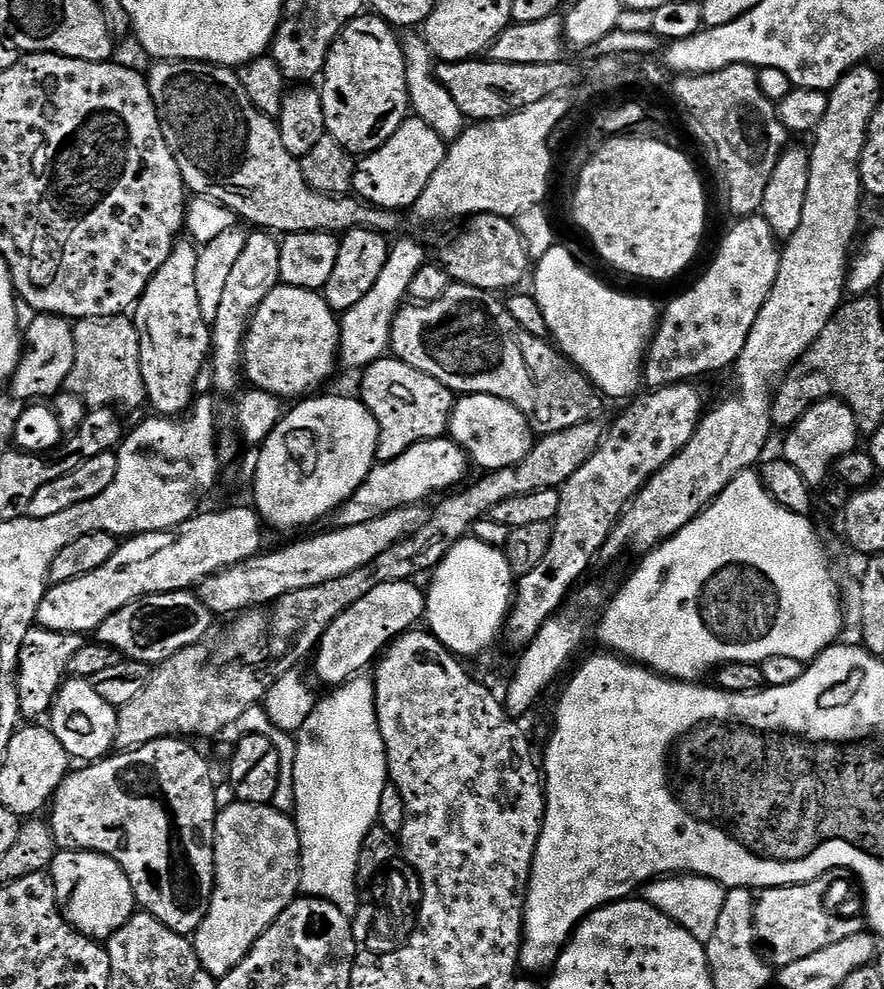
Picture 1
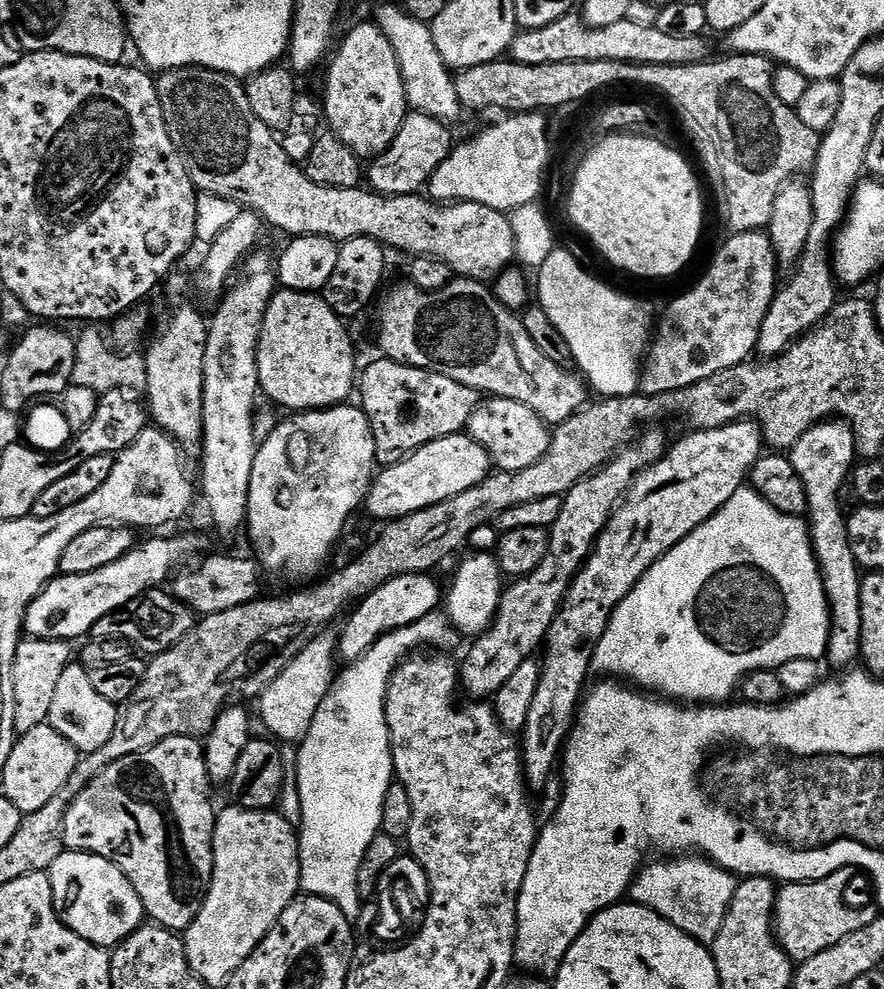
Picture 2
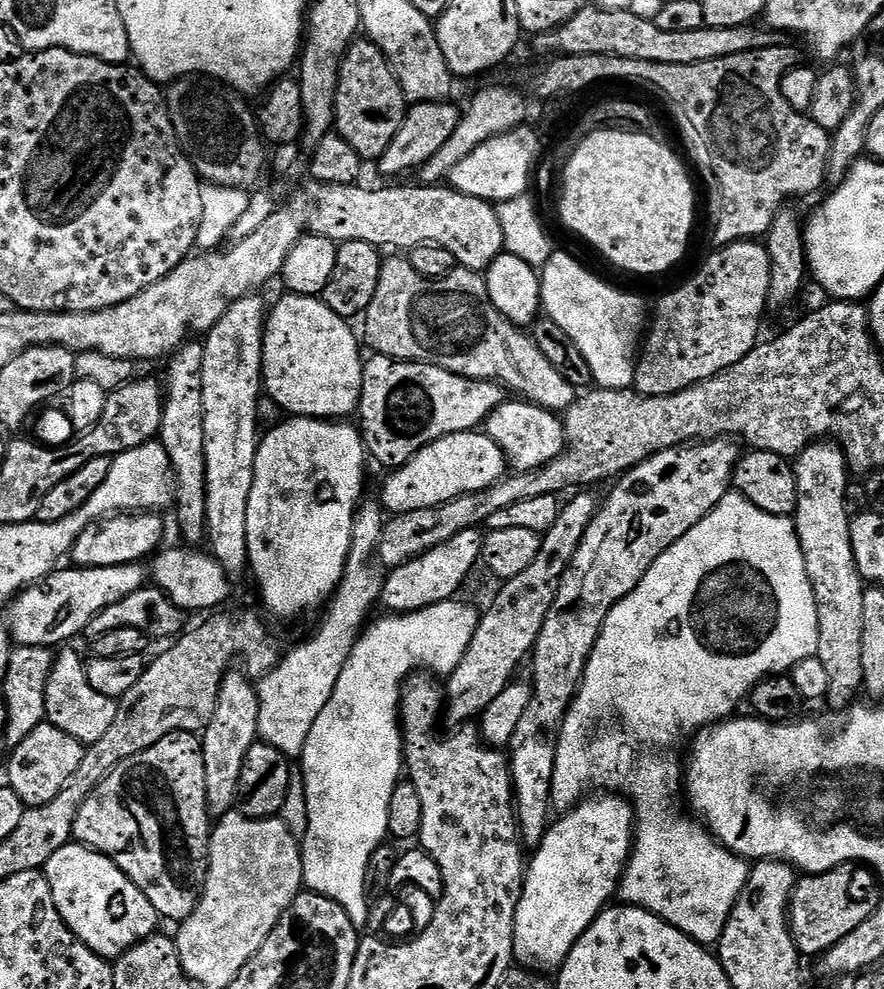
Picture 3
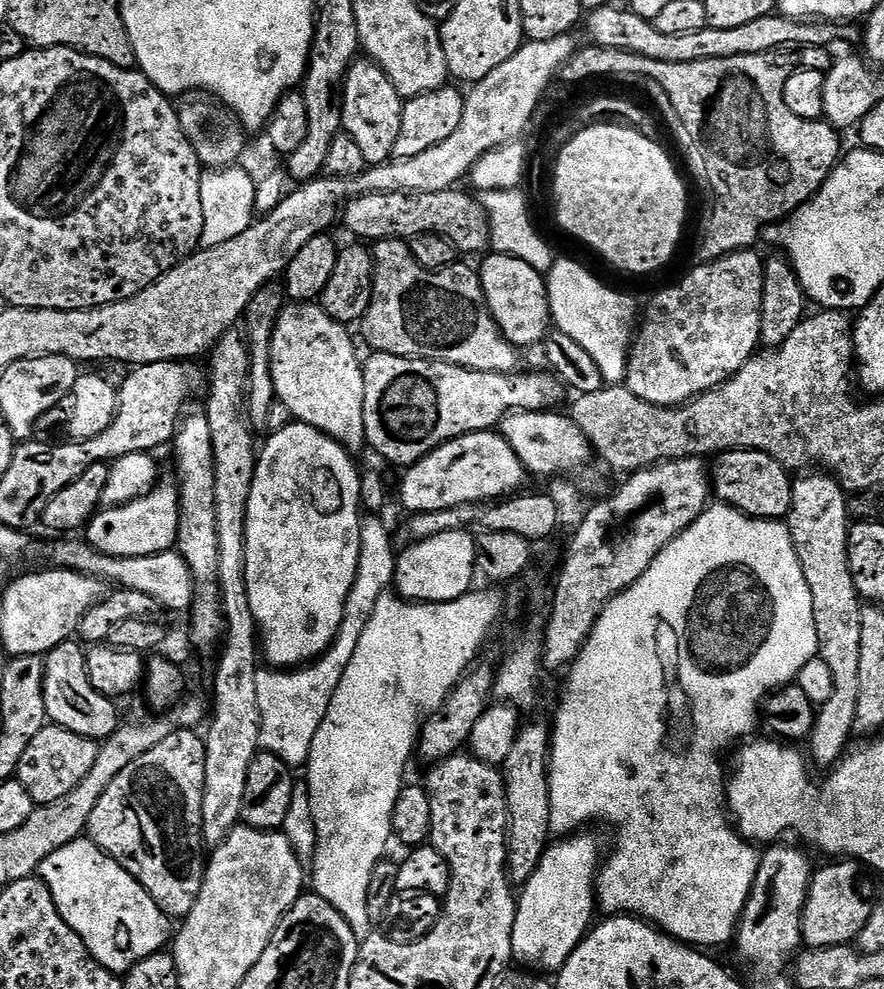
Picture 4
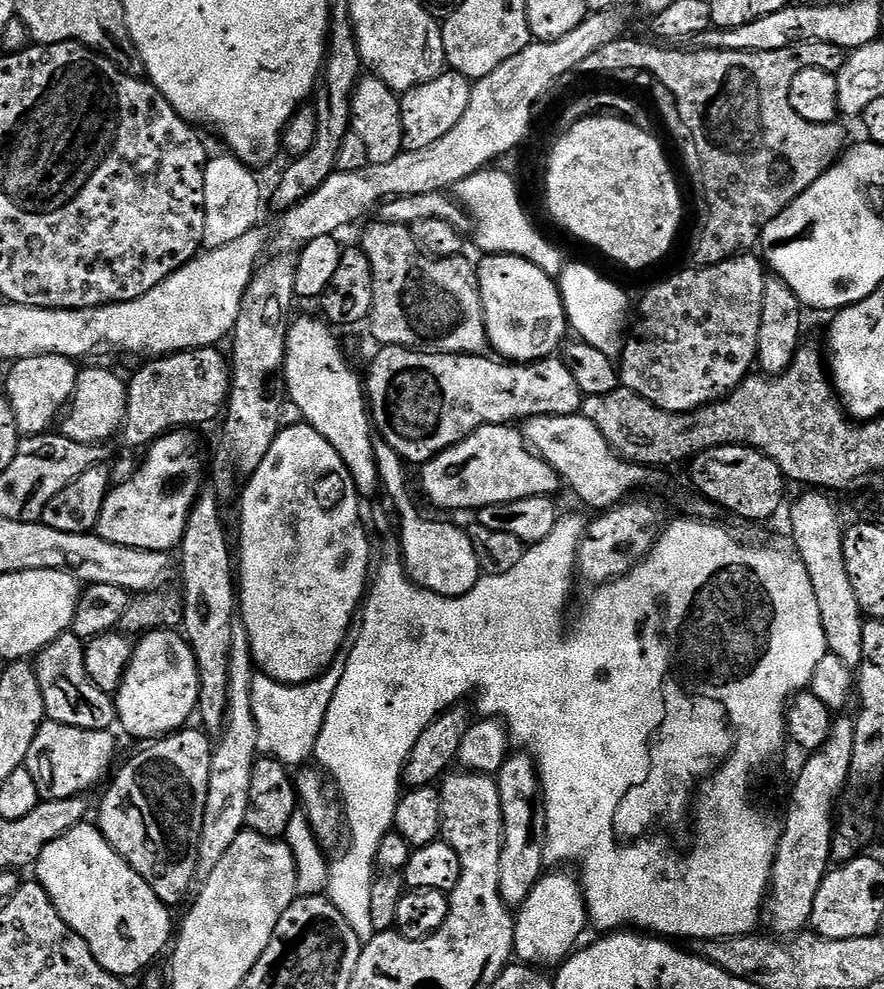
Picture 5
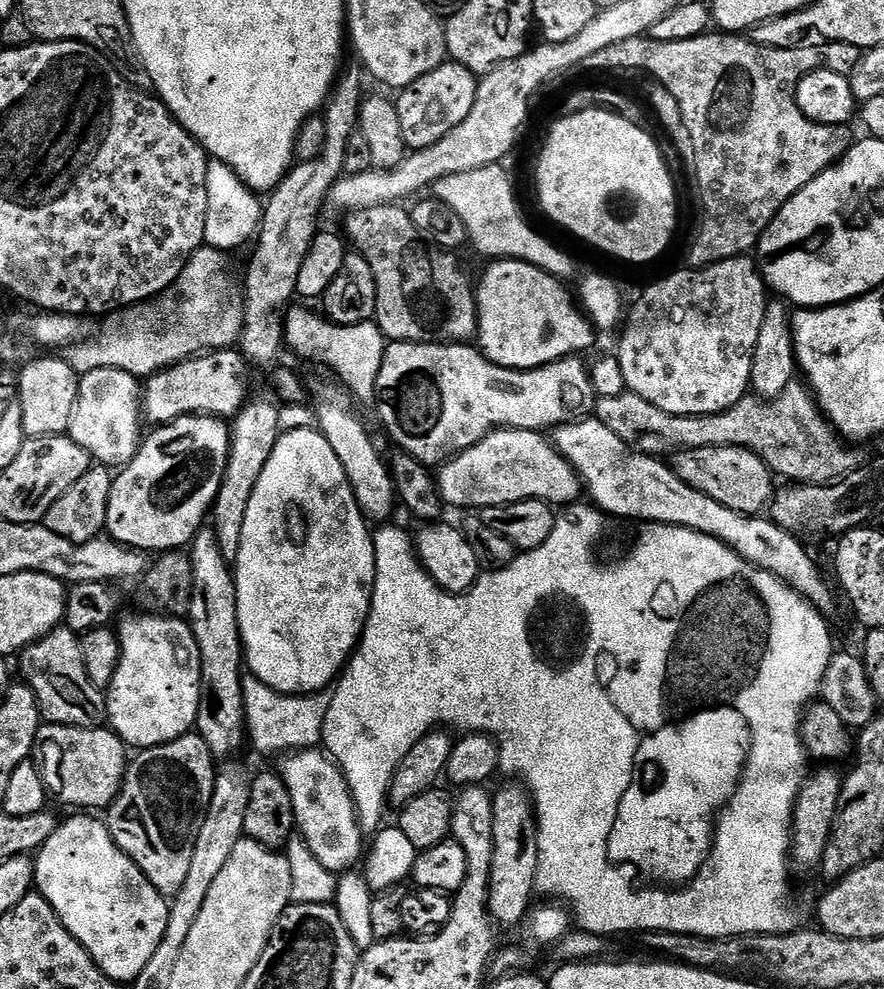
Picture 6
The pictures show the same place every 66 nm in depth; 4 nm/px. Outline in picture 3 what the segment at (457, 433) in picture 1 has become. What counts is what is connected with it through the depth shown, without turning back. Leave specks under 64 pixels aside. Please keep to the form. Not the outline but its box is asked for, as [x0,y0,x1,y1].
[486,398,566,472]

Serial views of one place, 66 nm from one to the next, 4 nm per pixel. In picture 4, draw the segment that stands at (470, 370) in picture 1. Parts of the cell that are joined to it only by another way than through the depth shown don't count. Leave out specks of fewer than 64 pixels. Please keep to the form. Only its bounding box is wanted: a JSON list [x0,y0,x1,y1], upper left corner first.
[362,240,518,372]

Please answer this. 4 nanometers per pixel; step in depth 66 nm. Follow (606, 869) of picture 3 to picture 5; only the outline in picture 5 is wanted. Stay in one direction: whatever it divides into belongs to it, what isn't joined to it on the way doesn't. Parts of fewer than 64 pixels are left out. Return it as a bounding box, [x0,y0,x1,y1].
[514,870,589,970]

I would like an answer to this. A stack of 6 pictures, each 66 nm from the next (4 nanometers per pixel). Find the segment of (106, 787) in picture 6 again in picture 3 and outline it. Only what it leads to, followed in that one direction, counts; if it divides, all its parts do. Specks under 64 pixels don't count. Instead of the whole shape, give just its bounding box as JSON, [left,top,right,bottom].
[7,722,86,809]

